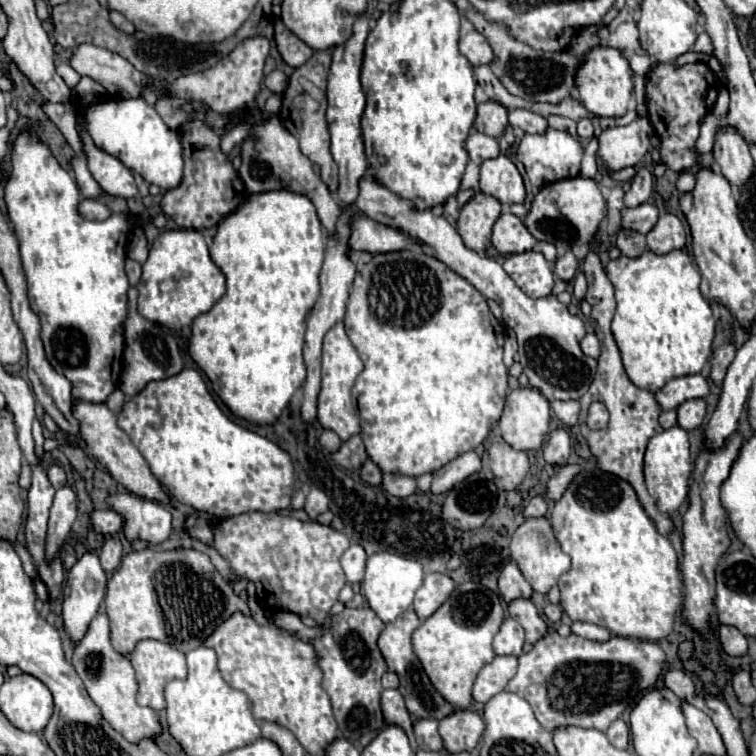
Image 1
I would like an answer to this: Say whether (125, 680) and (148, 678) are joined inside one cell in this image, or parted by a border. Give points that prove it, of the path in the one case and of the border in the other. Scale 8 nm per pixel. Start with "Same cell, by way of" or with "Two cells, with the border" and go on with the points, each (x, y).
Two cells, with the border (129, 656), (138, 680), (137, 702), (141, 706), (152, 708), (161, 714)

